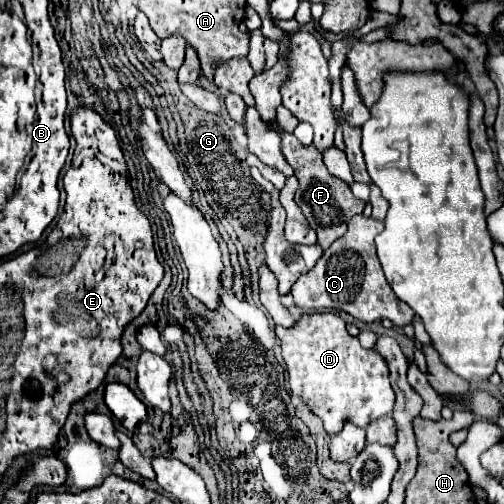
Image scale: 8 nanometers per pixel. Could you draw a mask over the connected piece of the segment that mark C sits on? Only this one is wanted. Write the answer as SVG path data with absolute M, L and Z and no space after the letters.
M355 216L347 222L347 234L339 238L329 250L323 252L311 272L297 278L291 288L291 296L299 308L309 310L343 310L361 322L377 322L389 318L395 326L405 326L413 320L413 310L395 298L391 286L387 286L381 262L375 252L375 236L383 230L383 222Z

